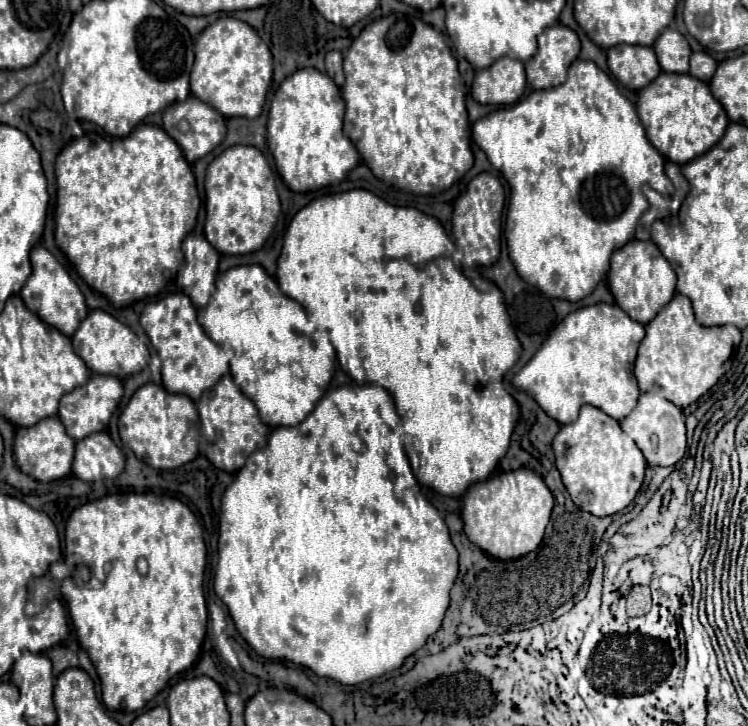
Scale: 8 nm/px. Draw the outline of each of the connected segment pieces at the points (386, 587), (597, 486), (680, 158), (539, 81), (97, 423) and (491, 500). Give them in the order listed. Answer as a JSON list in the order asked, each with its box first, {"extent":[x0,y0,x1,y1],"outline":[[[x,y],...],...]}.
[{"extent":[214,386,458,684],"outline":[[[342,386],[322,396],[314,412],[292,428],[274,428],[266,446],[254,450],[244,468],[238,470],[234,482],[222,496],[220,514],[220,540],[218,540],[218,566],[214,574],[214,592],[226,604],[230,618],[238,634],[250,644],[250,648],[270,660],[288,660],[292,664],[310,668],[316,676],[332,678],[340,684],[362,684],[372,678],[380,678],[392,670],[398,670],[408,656],[418,652],[426,640],[438,632],[444,614],[450,606],[450,590],[458,576],[458,552],[450,540],[448,526],[440,512],[422,496],[418,480],[412,474],[404,446],[392,440],[396,424],[396,406],[388,390],[380,386]]]},{"extent":[552,406,646,518],"outline":[[[582,406],[578,420],[560,428],[552,442],[552,448],[562,482],[572,502],[584,512],[600,518],[622,512],[642,486],[646,470],[642,452],[638,450],[634,440],[622,432],[620,424],[614,418],[606,416],[594,406]]]},{"extent":[638,72,728,166],"outline":[[[662,72],[650,86],[642,88],[638,94],[638,116],[642,118],[642,126],[646,126],[646,136],[654,142],[654,148],[680,166],[710,150],[728,126],[722,104],[702,80],[696,80],[690,74]]]},{"extent":[526,24,580,90],"outline":[[[554,24],[538,36],[538,52],[526,62],[528,84],[536,90],[566,82],[566,70],[578,58],[580,40],[574,30]]]},{"extent":[58,374,124,440],"outline":[[[92,374],[88,384],[68,392],[66,396],[62,396],[60,400],[60,412],[58,418],[62,420],[62,424],[66,426],[66,432],[74,438],[74,440],[82,440],[94,432],[102,432],[108,428],[110,416],[116,410],[116,406],[120,404],[124,394],[122,382],[114,376],[104,376],[104,374]]]},{"extent":[460,468,554,560],"outline":[[[518,468],[470,486],[470,490],[466,490],[462,498],[460,516],[470,542],[482,548],[488,556],[506,560],[520,558],[538,548],[550,522],[552,506],[554,498],[542,476],[528,468]]]}]

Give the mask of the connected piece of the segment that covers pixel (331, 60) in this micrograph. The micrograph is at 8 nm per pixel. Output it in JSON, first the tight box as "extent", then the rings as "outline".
{"extent":[326,52,344,88],"outline":[[[328,52],[326,54],[326,74],[330,74],[330,78],[334,78],[334,82],[336,82],[338,88],[344,84],[342,54],[340,52]]]}

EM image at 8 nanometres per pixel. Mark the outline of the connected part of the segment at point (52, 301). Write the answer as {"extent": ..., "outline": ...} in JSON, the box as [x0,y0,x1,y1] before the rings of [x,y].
{"extent":[20,246,88,336],"outline":[[[36,246],[30,252],[30,264],[32,264],[32,274],[26,280],[26,286],[22,286],[20,298],[24,300],[30,312],[42,318],[42,322],[54,326],[66,336],[72,336],[74,330],[80,326],[82,318],[86,318],[88,314],[84,294],[80,292],[78,284],[68,276],[68,272],[62,268],[62,264],[44,246]]]}

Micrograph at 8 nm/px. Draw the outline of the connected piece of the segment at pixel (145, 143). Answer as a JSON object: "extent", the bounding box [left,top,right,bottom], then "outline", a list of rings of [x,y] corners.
{"extent":[56,124,200,308],"outline":[[[140,124],[124,138],[86,134],[72,140],[56,158],[56,186],[56,244],[84,282],[104,294],[112,306],[124,308],[134,300],[154,296],[176,278],[184,262],[180,246],[196,224],[200,200],[192,166],[162,128]]]}

